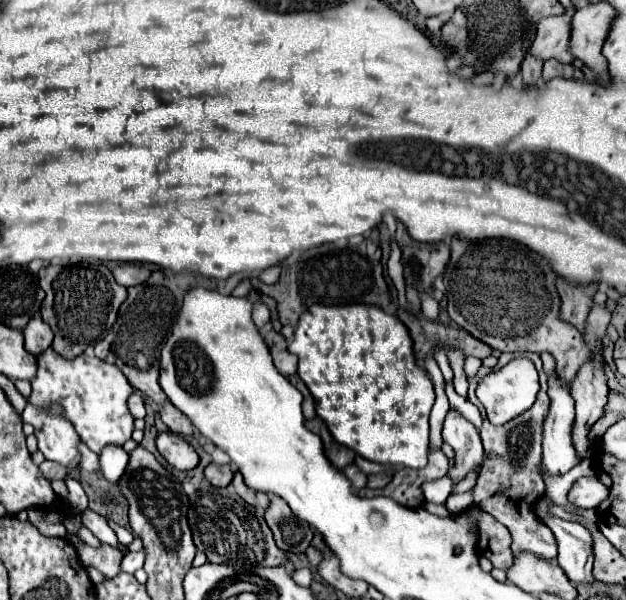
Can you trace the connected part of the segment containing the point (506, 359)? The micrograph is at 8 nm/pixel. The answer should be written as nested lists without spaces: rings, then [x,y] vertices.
[[[503,353],[492,371],[500,370],[503,365],[507,365],[515,357],[527,357],[535,363],[537,369],[541,369],[541,389],[537,393],[537,401],[533,403],[533,407],[529,407],[525,411],[525,415],[515,417],[511,423],[505,423],[499,427],[491,425],[487,421],[485,409],[476,397],[477,384],[491,372],[491,369],[481,366],[477,375],[468,380],[471,383],[471,387],[468,388],[468,399],[479,408],[482,414],[483,424],[479,433],[481,433],[485,451],[491,455],[483,463],[483,469],[477,477],[477,485],[473,487],[473,505],[491,513],[499,523],[503,523],[511,531],[513,555],[517,555],[519,551],[531,551],[541,559],[555,559],[555,555],[557,555],[555,537],[543,525],[543,521],[539,521],[539,517],[535,515],[535,503],[545,493],[545,483],[543,483],[543,477],[539,473],[539,465],[541,465],[543,421],[545,421],[549,405],[551,405],[551,399],[547,395],[547,375],[543,373],[541,357],[537,353]]]

